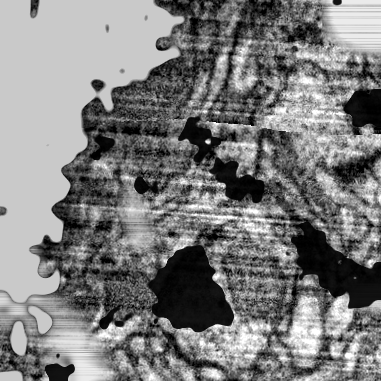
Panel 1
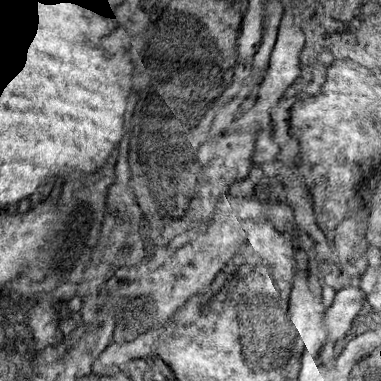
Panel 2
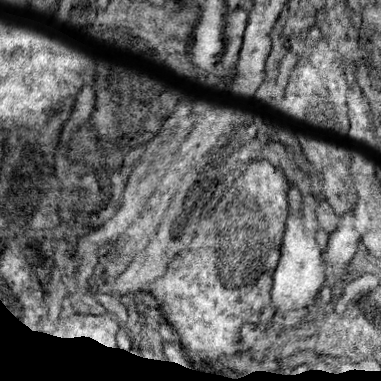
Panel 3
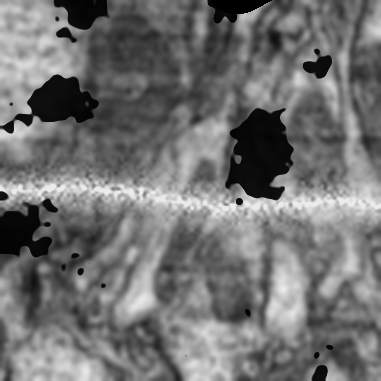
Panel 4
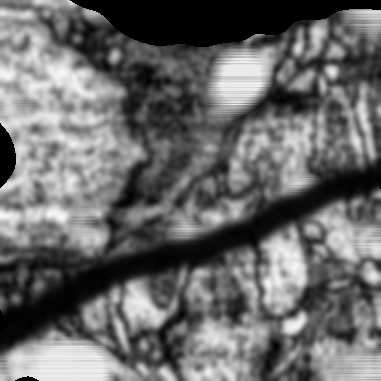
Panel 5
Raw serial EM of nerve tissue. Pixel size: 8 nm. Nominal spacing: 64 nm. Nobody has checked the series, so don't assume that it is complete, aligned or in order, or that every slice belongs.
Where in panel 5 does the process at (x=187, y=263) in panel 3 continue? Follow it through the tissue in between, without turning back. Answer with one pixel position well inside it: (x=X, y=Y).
(x=216, y=345)

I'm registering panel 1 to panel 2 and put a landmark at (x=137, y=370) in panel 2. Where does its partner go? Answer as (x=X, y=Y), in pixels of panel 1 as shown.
(x=138, y=346)

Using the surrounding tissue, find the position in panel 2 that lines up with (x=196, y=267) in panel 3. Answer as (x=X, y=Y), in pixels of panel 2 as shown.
(x=221, y=350)

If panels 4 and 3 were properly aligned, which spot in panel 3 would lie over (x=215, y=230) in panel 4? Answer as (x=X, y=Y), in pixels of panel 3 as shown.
(x=235, y=179)

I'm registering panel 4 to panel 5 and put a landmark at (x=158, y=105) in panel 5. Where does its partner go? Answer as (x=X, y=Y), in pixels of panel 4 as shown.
(x=143, y=39)

